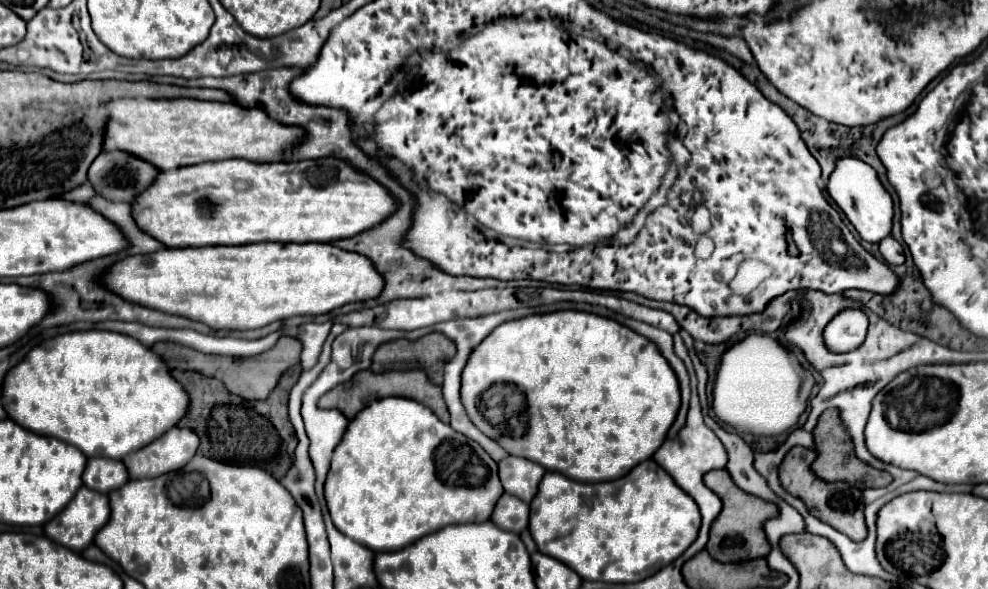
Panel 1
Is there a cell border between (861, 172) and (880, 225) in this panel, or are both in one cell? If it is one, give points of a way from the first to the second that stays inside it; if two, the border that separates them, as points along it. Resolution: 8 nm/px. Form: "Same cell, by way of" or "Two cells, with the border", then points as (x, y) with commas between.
Same cell, by way of (867, 199)

